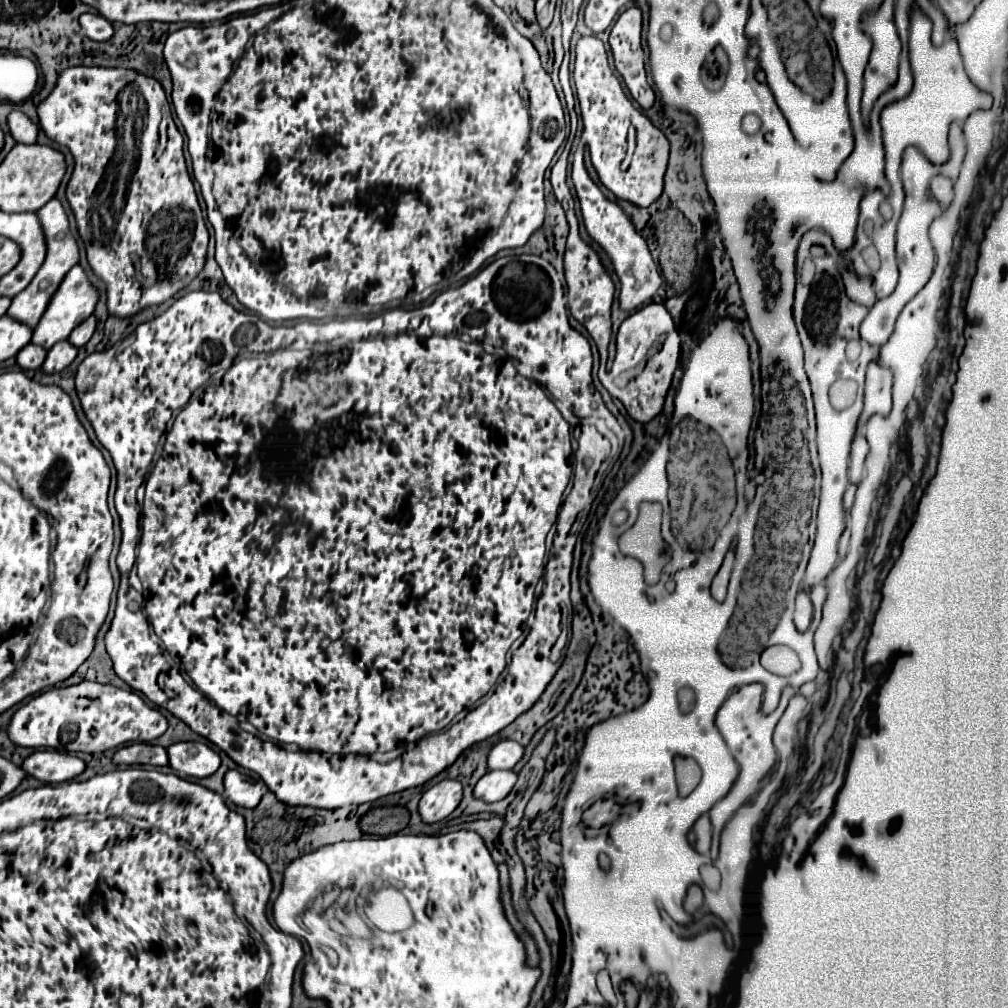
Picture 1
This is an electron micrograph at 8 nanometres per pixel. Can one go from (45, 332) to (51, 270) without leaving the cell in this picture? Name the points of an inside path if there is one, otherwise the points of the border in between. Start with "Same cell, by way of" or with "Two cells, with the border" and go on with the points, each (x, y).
Two cells, with the border (33, 330), (40, 322), (52, 295), (60, 286), (66, 273), (74, 265), (78, 264)

